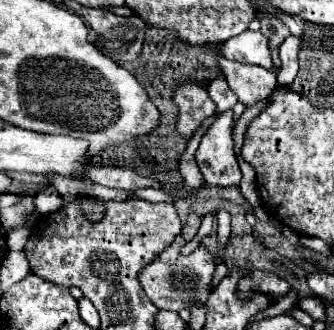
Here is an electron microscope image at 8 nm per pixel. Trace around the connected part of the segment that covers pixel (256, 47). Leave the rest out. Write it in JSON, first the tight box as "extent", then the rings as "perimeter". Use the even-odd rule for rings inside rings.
{"extent":[222,30,274,70],"perimeter":[[[246,30],[244,34],[238,34],[236,38],[230,38],[222,44],[222,56],[228,60],[236,60],[242,64],[256,64],[266,70],[274,70],[274,62],[270,56],[268,38],[260,32]]]}

